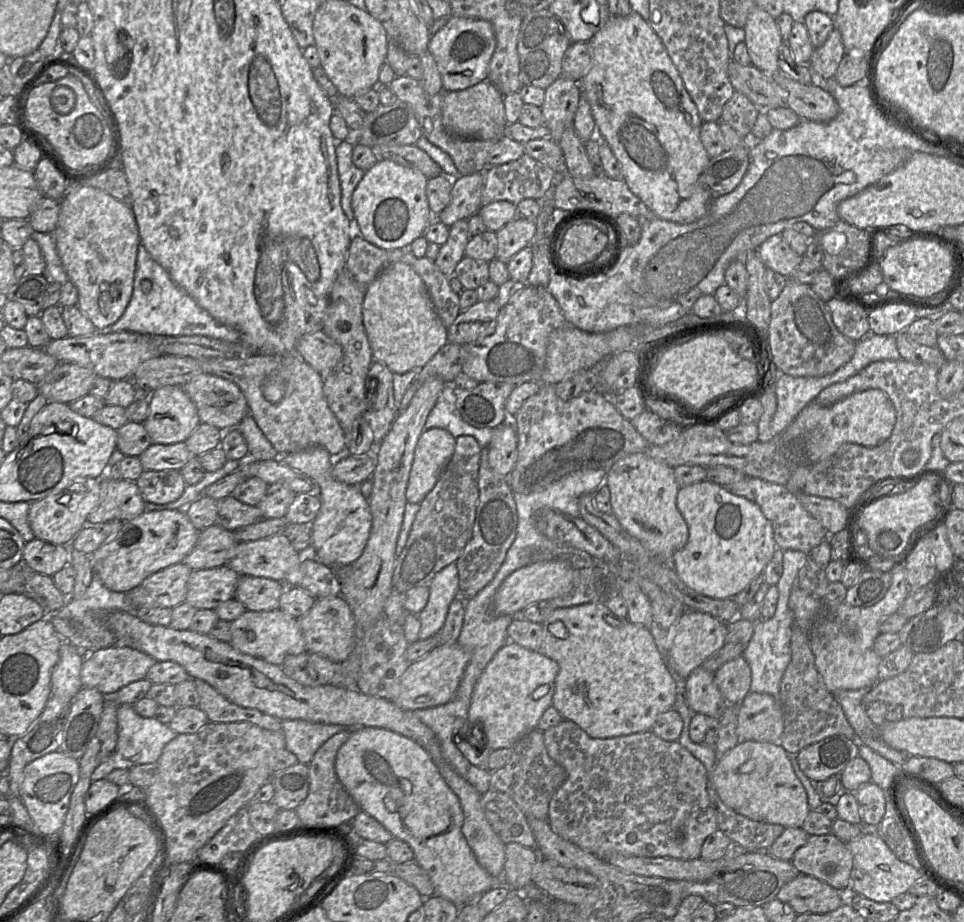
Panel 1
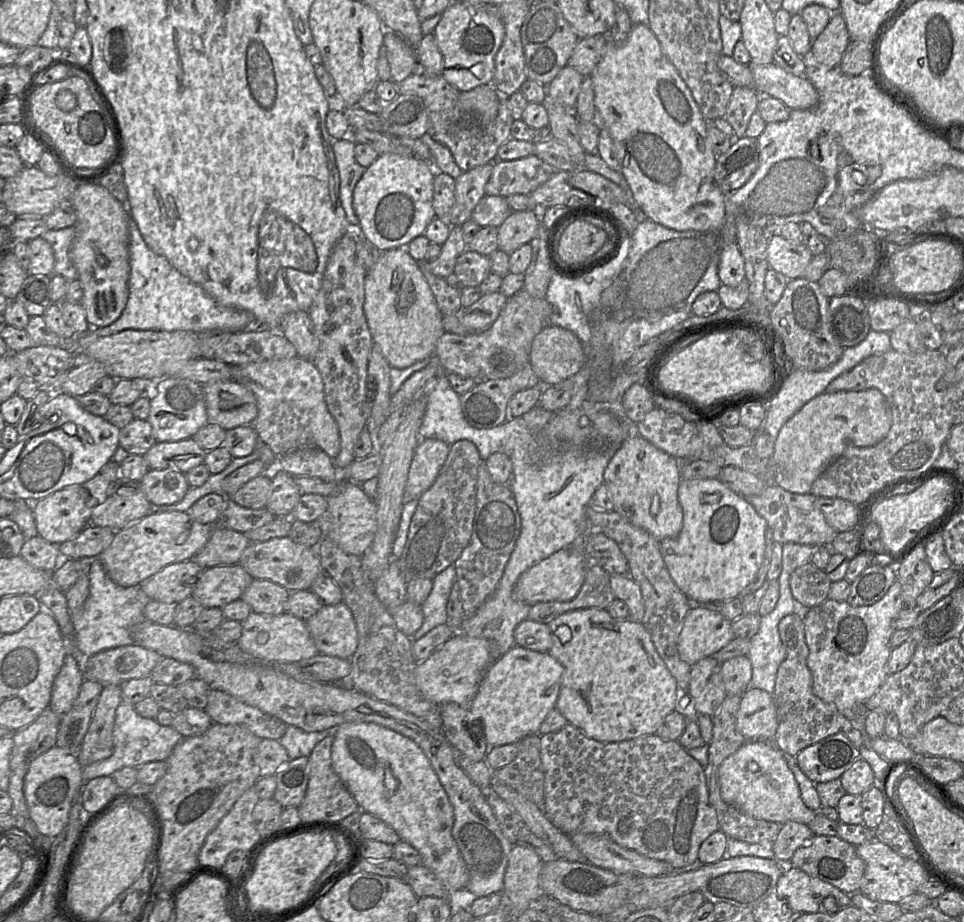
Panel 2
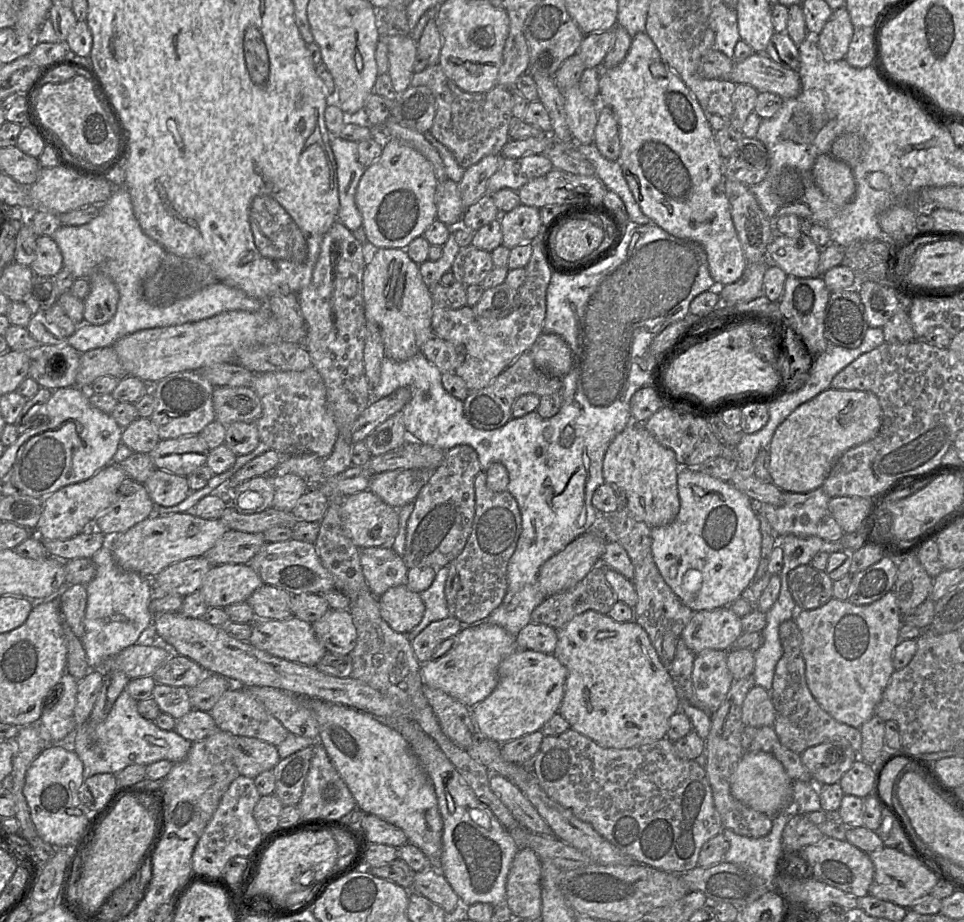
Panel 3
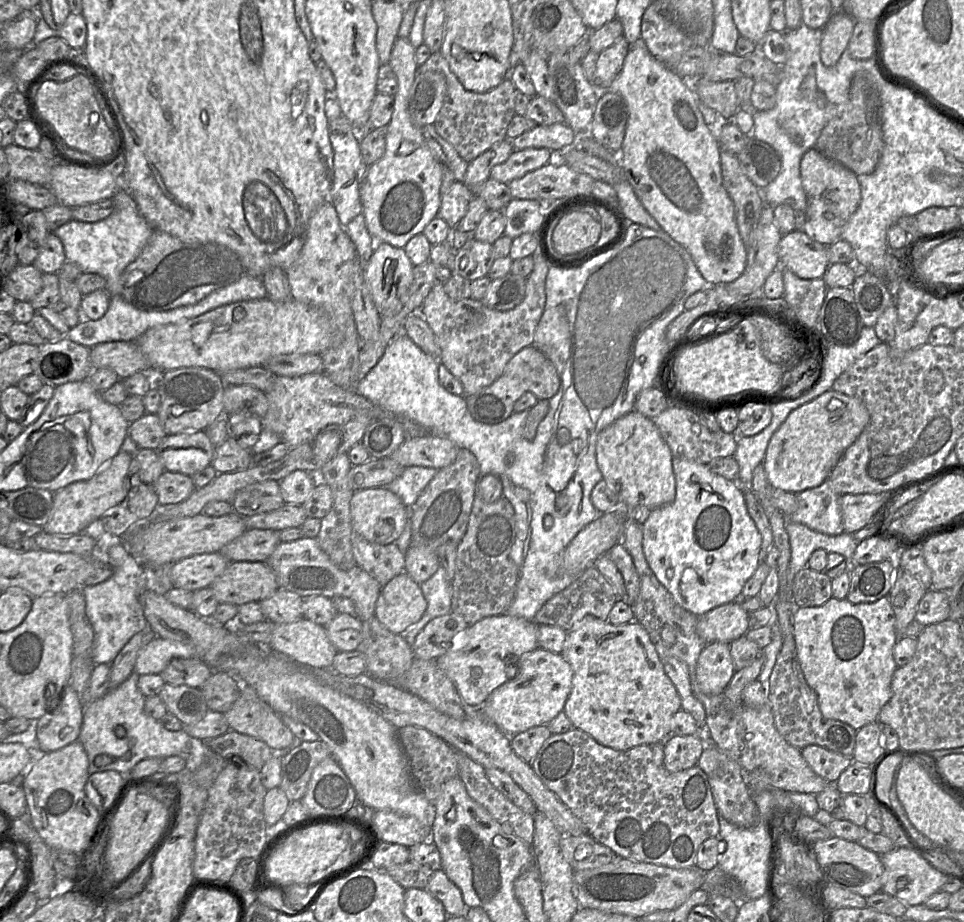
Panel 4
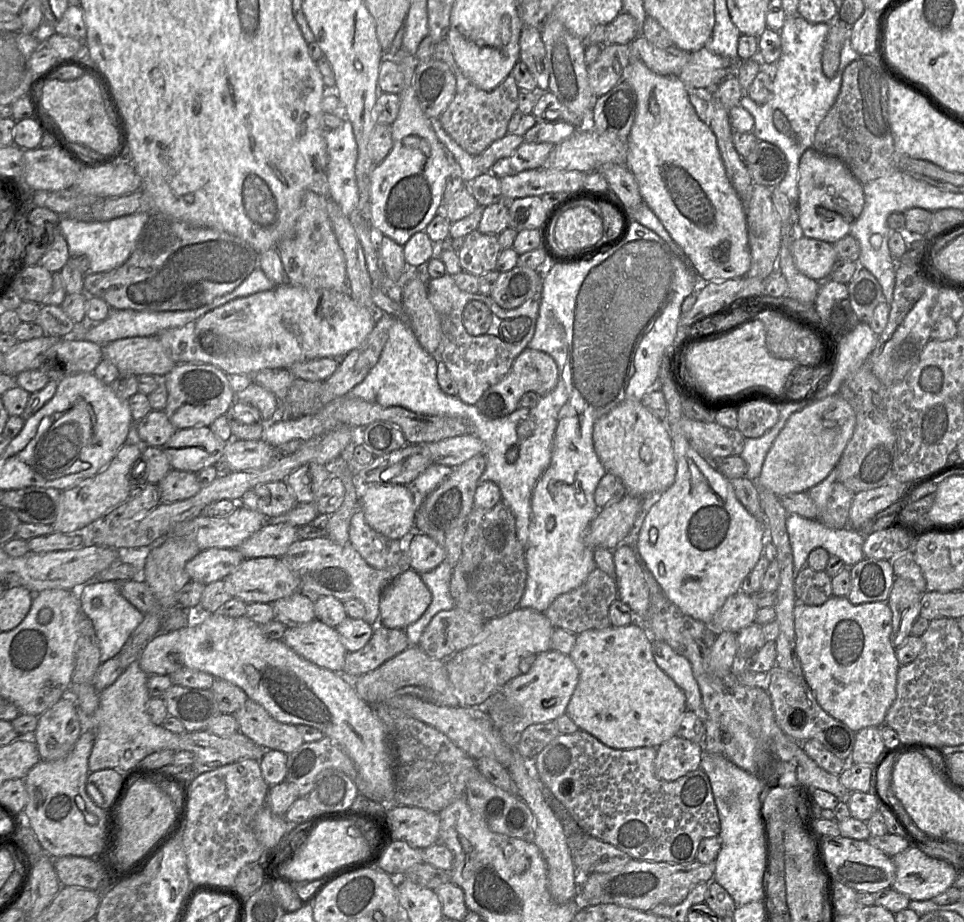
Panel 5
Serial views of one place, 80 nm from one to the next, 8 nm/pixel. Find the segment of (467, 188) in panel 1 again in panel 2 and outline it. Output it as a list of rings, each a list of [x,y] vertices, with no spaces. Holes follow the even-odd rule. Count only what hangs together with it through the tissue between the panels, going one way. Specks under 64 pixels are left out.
[[[494,162],[463,172],[455,180],[455,203],[445,219],[450,226],[461,226],[485,195],[485,186],[492,175]]]

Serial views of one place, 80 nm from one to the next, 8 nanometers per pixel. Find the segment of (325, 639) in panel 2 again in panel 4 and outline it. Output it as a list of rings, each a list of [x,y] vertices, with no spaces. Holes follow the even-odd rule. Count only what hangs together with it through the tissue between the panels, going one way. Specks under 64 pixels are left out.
[[[337,613],[324,627],[338,652],[357,650],[362,639],[362,621],[357,616]]]

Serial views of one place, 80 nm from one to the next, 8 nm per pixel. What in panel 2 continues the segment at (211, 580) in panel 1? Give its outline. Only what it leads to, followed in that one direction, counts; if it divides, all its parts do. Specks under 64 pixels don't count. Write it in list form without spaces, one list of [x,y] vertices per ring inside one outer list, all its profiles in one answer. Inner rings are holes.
[[[239,564],[203,569],[191,596],[204,608],[222,608],[240,599],[253,578]]]

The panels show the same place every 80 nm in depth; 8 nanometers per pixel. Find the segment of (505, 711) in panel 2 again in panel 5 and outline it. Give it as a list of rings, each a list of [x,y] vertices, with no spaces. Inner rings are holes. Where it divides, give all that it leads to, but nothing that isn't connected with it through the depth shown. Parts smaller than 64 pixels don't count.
[[[548,650],[529,660],[528,671],[508,681],[500,693],[512,707],[516,723],[521,728],[554,721],[566,713],[566,708],[578,684],[579,671],[569,655]]]

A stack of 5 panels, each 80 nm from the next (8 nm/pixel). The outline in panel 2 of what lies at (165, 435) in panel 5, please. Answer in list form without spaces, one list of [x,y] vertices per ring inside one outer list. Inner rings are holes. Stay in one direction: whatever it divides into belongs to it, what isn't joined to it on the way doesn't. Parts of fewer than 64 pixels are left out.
[[[134,418],[119,432],[119,446],[129,454],[145,455],[156,442],[147,419]]]

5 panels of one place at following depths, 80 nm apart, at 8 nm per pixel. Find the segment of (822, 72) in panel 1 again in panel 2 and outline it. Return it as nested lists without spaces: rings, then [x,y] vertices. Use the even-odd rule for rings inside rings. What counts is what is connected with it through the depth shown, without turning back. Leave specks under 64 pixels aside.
[[[839,11],[832,12],[832,17],[825,29],[812,40],[811,52],[820,64],[827,67],[838,66],[850,42],[846,22]]]

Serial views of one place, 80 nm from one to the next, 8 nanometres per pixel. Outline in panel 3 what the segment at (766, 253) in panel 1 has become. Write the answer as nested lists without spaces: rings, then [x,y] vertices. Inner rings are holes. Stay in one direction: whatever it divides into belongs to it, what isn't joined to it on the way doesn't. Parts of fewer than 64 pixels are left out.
[[[802,233],[796,238],[775,234],[768,245],[768,260],[787,275],[814,278],[819,276],[821,250],[806,234]]]

